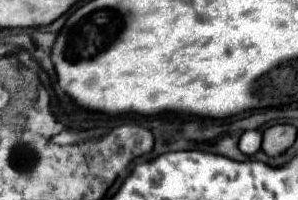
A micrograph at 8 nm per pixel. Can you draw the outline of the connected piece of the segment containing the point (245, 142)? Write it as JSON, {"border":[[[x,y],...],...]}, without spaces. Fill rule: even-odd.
{"border":[[[247,130],[243,132],[239,140],[239,150],[247,156],[253,156],[261,148],[261,132],[259,130]]]}

